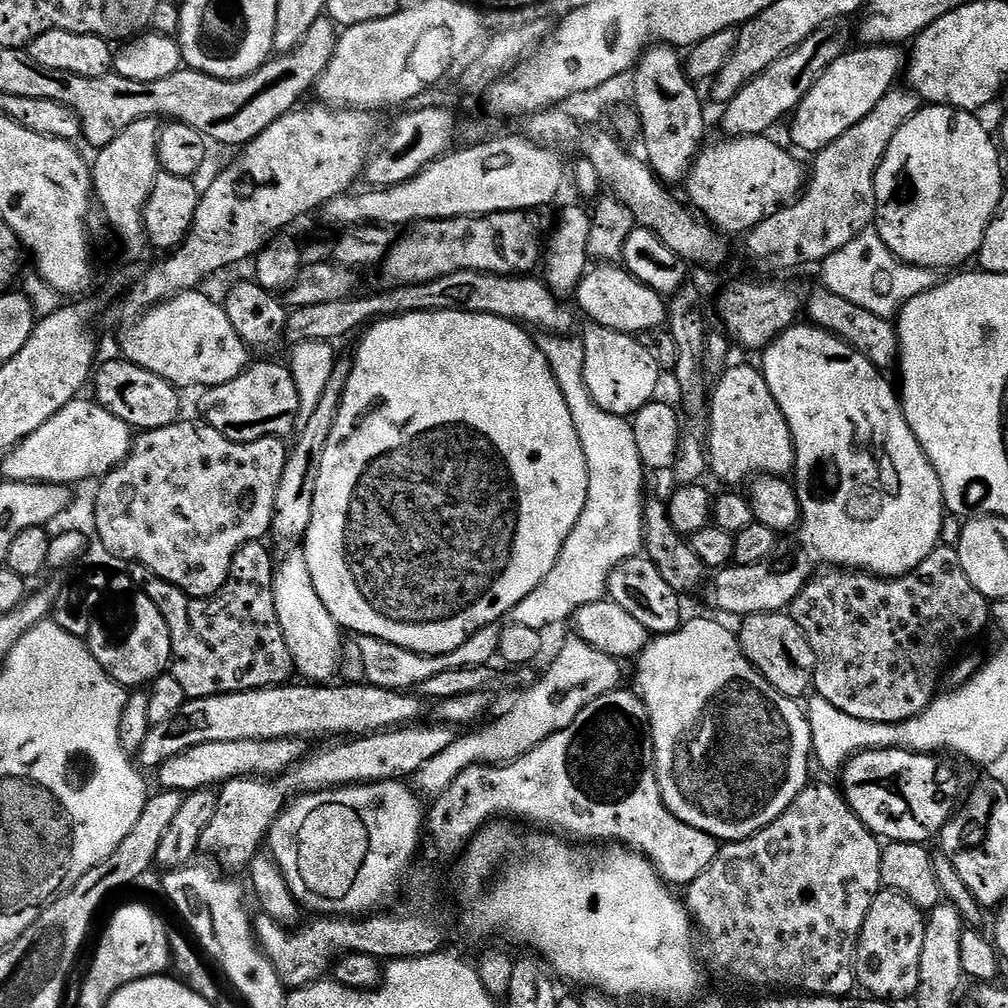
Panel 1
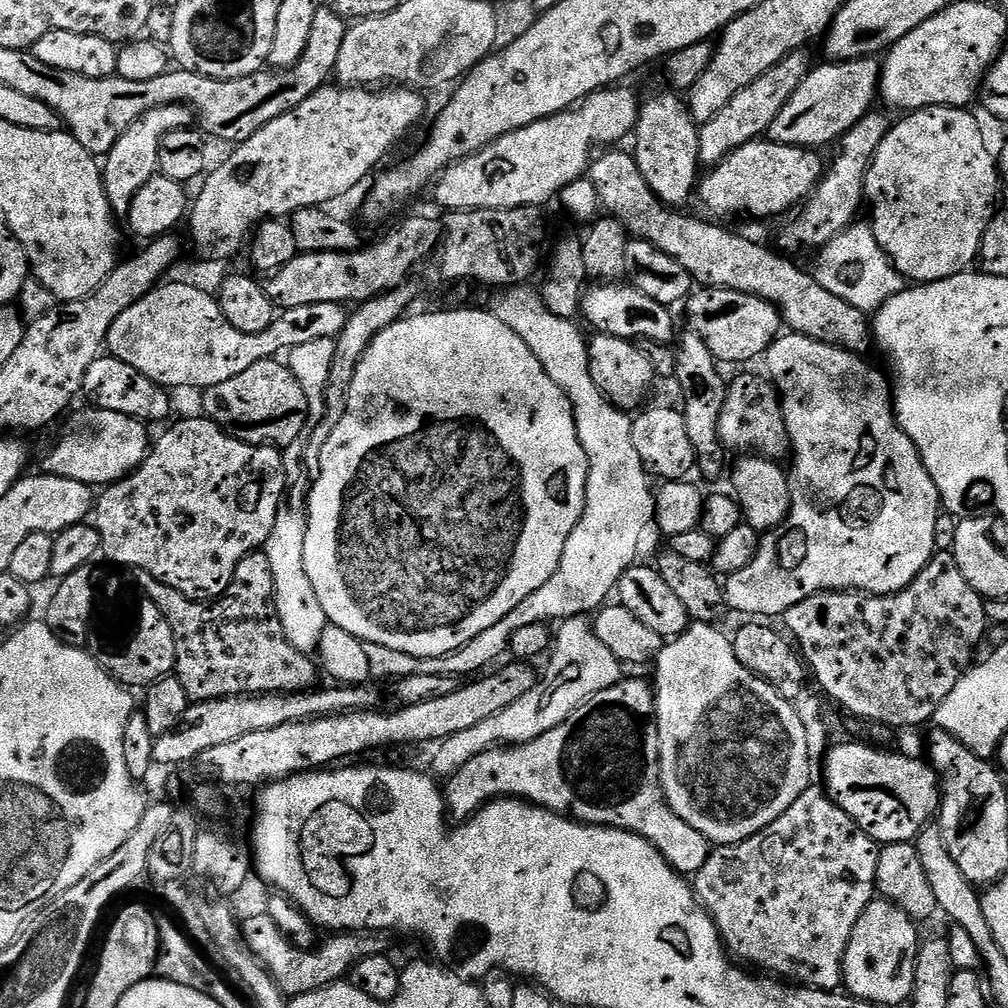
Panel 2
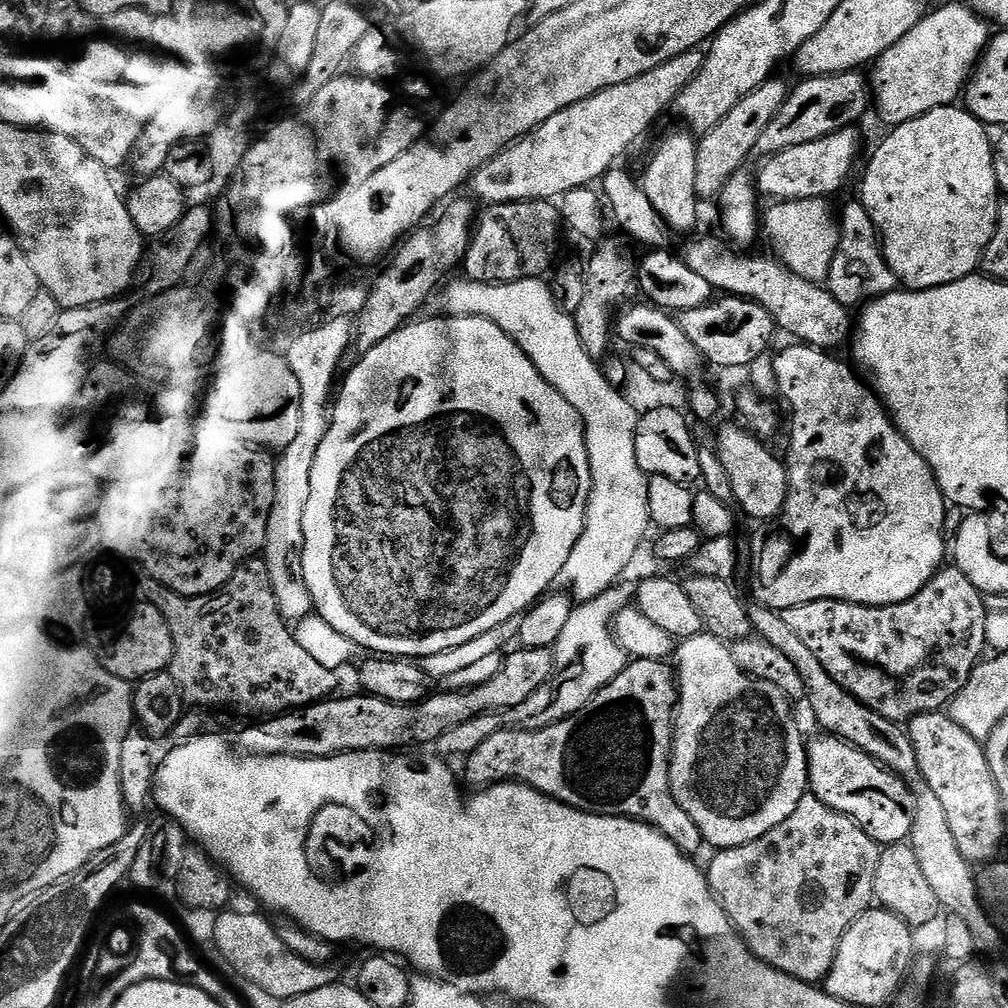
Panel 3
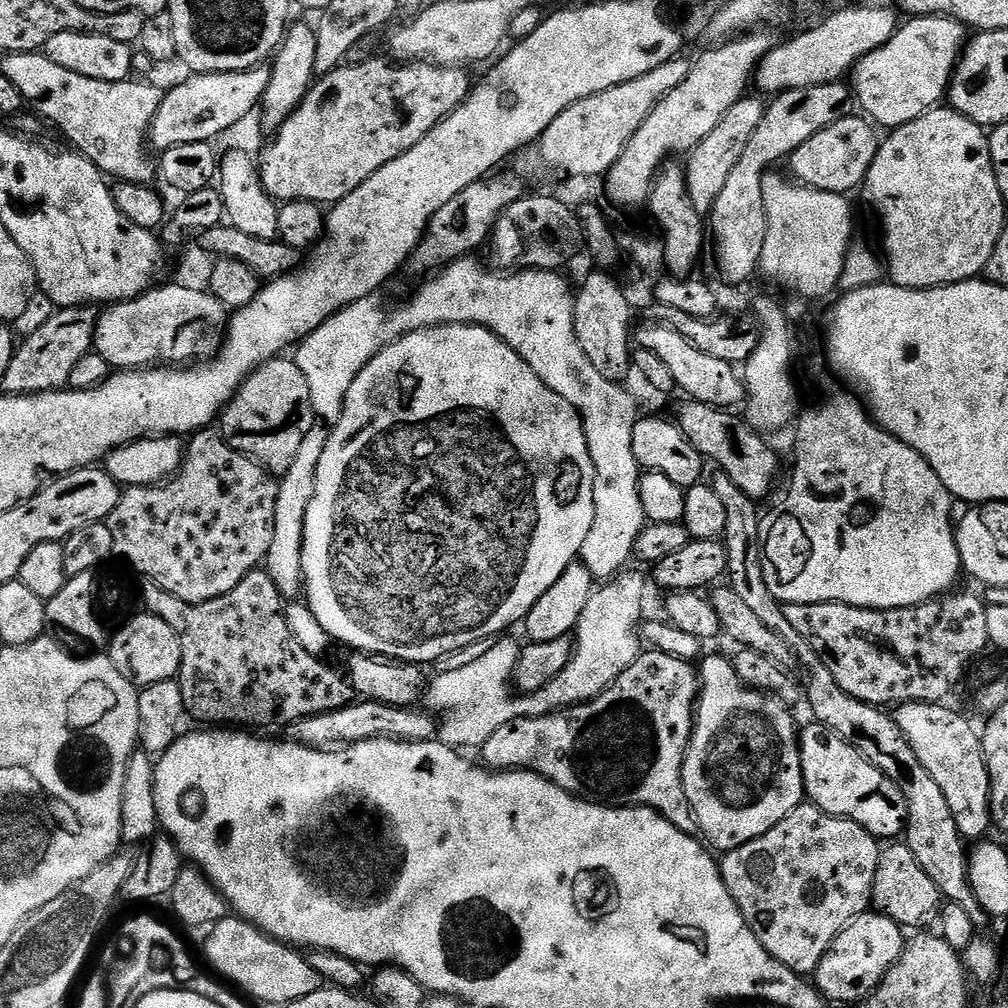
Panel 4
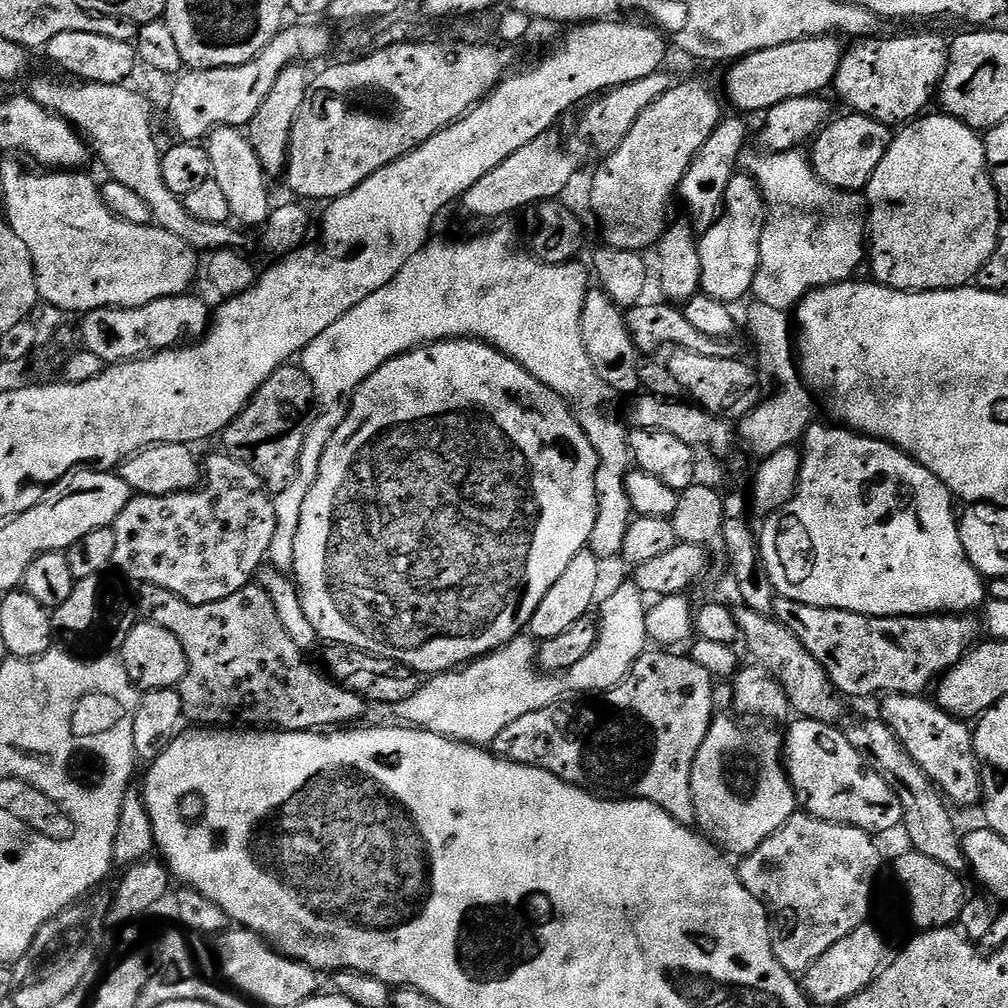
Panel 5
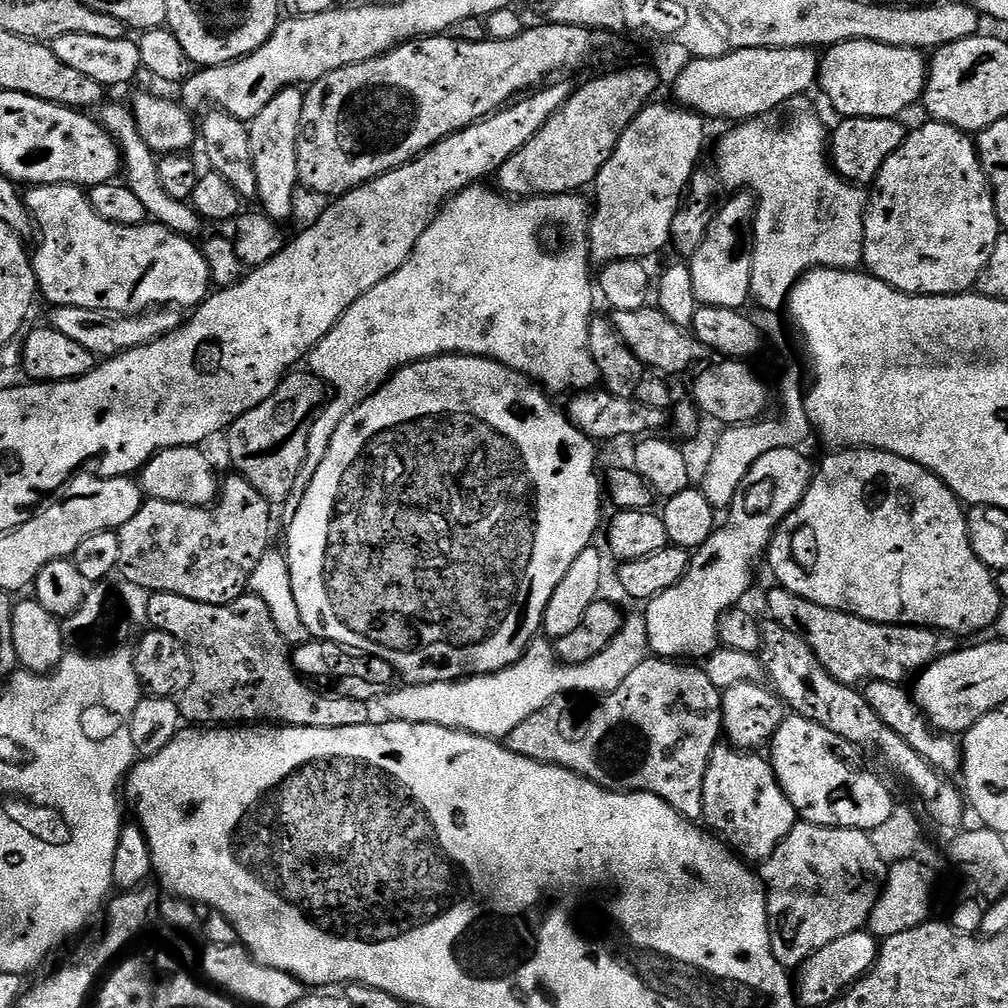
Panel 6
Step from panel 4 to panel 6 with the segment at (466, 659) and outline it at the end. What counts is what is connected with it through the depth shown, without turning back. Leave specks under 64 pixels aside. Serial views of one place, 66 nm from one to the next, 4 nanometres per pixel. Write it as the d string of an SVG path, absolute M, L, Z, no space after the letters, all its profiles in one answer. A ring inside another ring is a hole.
M640 614L632 617L629 615L624 624L621 625L620 632L604 647L602 654L590 658L584 664L565 664L557 660L556 649L547 639L534 638L528 643L528 648L512 664L497 672L470 676L463 680L411 685L412 708L396 708L390 712L390 716L391 719L402 722L457 728L460 732L469 732L475 736L485 736L491 740L503 741L510 734L510 730L515 730L520 723L526 722L526 718L530 718L530 714L538 714L538 710L542 710L552 700L576 694L572 692L607 694L618 690L618 686L622 686L622 682L626 682L626 677L645 660L649 652L646 622L643 615Z

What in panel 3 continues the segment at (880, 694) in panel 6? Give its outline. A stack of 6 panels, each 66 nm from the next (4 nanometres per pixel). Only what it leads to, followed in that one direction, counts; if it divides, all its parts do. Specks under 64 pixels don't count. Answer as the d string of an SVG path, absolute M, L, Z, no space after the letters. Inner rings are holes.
M944 710L912 717L907 721L906 731L914 746L914 758L918 758L918 770L922 778L928 783L930 790L938 794L938 802L942 802L942 807L946 809L946 819L951 833L954 834L954 842L962 852L962 858L966 858L973 866L984 866L995 861L996 851L1004 840L1006 806L1000 801L994 774L990 774L990 762L985 745L970 734L966 734L966 730L962 730L962 726L958 726L958 722L954 722L951 715Z

